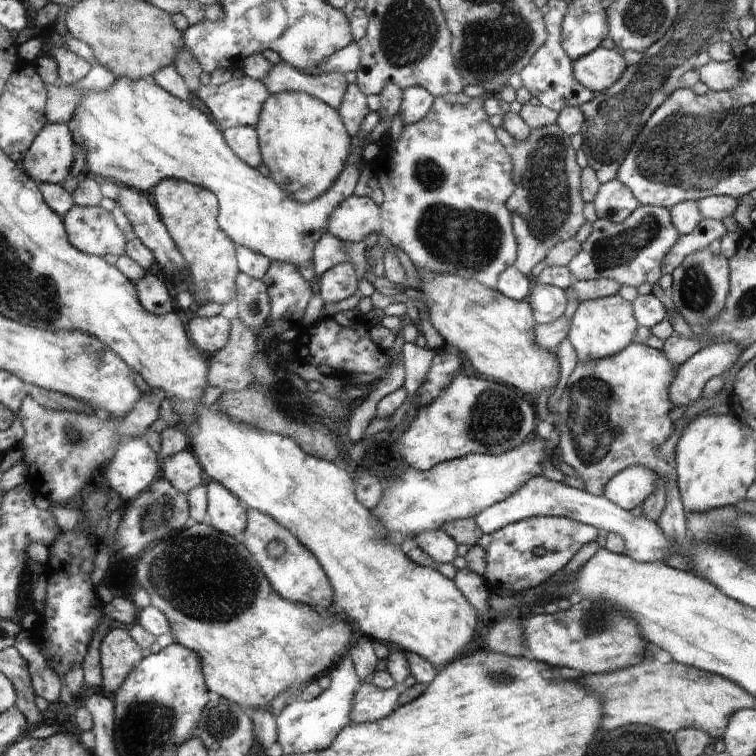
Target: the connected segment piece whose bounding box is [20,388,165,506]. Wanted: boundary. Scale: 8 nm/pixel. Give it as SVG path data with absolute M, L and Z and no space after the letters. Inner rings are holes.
M150 388L141 392L134 410L123 419L113 419L99 413L71 412L70 410L49 410L37 404L29 395L21 406L21 422L25 437L20 443L23 462L28 471L26 484L38 496L48 498L54 505L64 506L72 498L90 488L92 474L99 467L107 466L117 454L122 442L130 438L143 438L146 430L159 418L164 392Z

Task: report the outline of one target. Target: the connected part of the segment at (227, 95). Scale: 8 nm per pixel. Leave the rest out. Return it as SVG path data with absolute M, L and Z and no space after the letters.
M244 77L232 78L220 85L202 85L195 95L208 107L211 118L214 118L218 126L226 131L239 125L255 128L260 121L265 103L269 100L270 92L264 82Z

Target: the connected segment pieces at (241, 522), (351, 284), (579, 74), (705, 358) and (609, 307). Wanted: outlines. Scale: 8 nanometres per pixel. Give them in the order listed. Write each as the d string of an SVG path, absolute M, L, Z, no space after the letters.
M220 482L207 483L209 525L223 534L241 539L248 528L248 507Z
M349 261L332 266L328 272L322 274L314 287L324 304L328 304L352 296L356 292L356 284L358 284L358 278L356 278L356 272Z
M604 46L572 63L574 78L595 94L614 86L628 65L621 51L616 48L608 50Z
M726 342L713 344L688 358L679 366L677 377L670 388L670 399L676 406L688 408L701 397L705 384L713 377L722 376L740 357L740 346Z
M618 294L594 300L584 300L576 308L571 321L569 339L576 352L578 362L602 360L602 358L621 353L626 349L626 346L634 343L634 336L639 326L636 316L633 314L633 304Z

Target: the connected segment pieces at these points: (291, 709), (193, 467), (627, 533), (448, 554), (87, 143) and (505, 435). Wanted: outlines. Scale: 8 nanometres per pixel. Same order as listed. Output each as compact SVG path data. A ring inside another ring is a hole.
M348 654L328 670L328 676L330 686L323 690L320 696L310 701L298 700L286 706L275 718L277 742L284 750L284 755L329 749L336 741L338 734L352 723L354 698L364 682L357 675L356 667Z
M186 450L166 456L162 460L162 475L176 490L188 494L202 484L202 468L196 458Z
M541 476L530 478L518 492L514 492L509 498L504 498L497 505L490 506L489 509L482 510L473 522L478 524L478 528L484 534L494 534L498 530L526 520L526 518L536 518L538 516L557 516L573 519L574 521L596 526L598 530L607 530L622 537L625 543L624 554L636 562L652 563L664 562L664 558L670 554L674 544L664 536L662 528L658 522L652 522L650 518L634 516L629 511L619 508L613 504L605 495L593 496L585 490L577 490L561 482L553 482Z
M441 529L426 530L424 534L418 534L418 538L406 543L404 549L412 546L419 547L436 563L450 563L457 556L457 542Z
M117 78L112 86L84 96L75 117L71 125L79 134L80 144L86 154L86 171L140 193L170 179L187 181L204 190L210 190L218 202L218 226L234 244L260 252L272 263L288 263L296 268L310 264L318 240L328 232L329 220L334 210L353 195L361 174L358 162L364 161L363 150L360 150L362 140L353 140L353 152L349 162L333 187L314 201L298 202L286 194L272 178L263 176L258 169L245 163L224 142L225 138L222 138L216 124L212 124L202 110L190 106L188 101L175 98L156 83L150 84L144 79Z
M458 374L438 400L419 407L408 430L395 442L394 452L408 467L428 471L439 463L468 454L498 455L514 450L526 442L534 428L536 416L532 406L520 400L512 388Z

